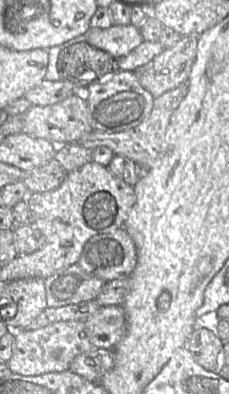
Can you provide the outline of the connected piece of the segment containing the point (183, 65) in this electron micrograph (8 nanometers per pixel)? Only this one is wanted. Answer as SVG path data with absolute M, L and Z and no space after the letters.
M199 35L182 36L173 47L164 49L150 62L134 70L141 86L154 98L188 82L196 59Z

